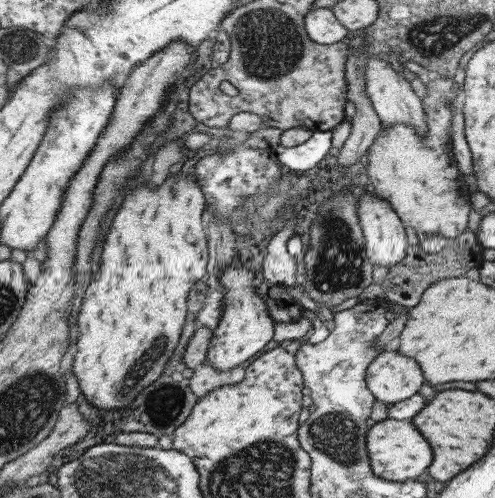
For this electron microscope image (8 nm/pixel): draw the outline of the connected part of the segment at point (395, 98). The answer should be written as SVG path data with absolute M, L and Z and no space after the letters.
M369 56L365 62L365 72L362 73L362 88L368 95L370 108L377 113L382 128L387 128L391 124L401 124L411 126L413 130L417 130L417 134L423 134L423 136L427 134L427 123L425 123L421 100L415 96L409 82L389 66L389 62Z

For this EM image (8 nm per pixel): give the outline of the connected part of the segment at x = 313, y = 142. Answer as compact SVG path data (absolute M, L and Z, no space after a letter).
M317 132L312 138L294 147L284 147L280 144L274 150L274 155L281 165L287 166L287 171L297 174L313 168L316 162L323 157L329 146L329 133Z

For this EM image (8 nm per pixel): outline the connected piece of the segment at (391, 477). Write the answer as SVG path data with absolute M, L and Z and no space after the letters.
M385 419L367 428L365 449L371 473L386 481L403 482L417 478L431 464L431 448L411 422Z

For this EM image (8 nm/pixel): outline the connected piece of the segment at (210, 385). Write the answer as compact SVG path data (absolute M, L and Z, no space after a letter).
M206 362L199 370L195 370L193 375L189 377L190 391L201 398L207 392L219 388L219 386L227 386L227 384L237 384L243 380L244 370L241 366L237 366L225 373L215 373L213 368L210 368Z

